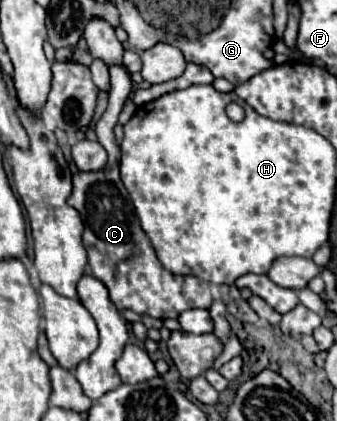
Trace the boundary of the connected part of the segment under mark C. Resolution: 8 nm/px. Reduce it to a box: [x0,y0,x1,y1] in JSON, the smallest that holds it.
[67,65,213,319]

